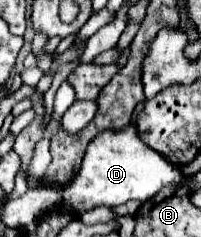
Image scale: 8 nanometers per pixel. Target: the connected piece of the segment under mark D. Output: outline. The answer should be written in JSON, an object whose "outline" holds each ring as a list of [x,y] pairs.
{"outline":[[[130,125],[118,133],[106,131],[94,137],[94,141],[86,149],[78,177],[64,189],[62,207],[72,215],[82,215],[84,211],[90,211],[94,207],[100,205],[118,207],[130,199],[144,203],[158,189],[166,185],[176,185],[180,181],[182,181],[180,169],[174,169],[174,165],[170,165],[164,157],[160,157],[160,153],[146,147],[140,141],[134,125]]]}

